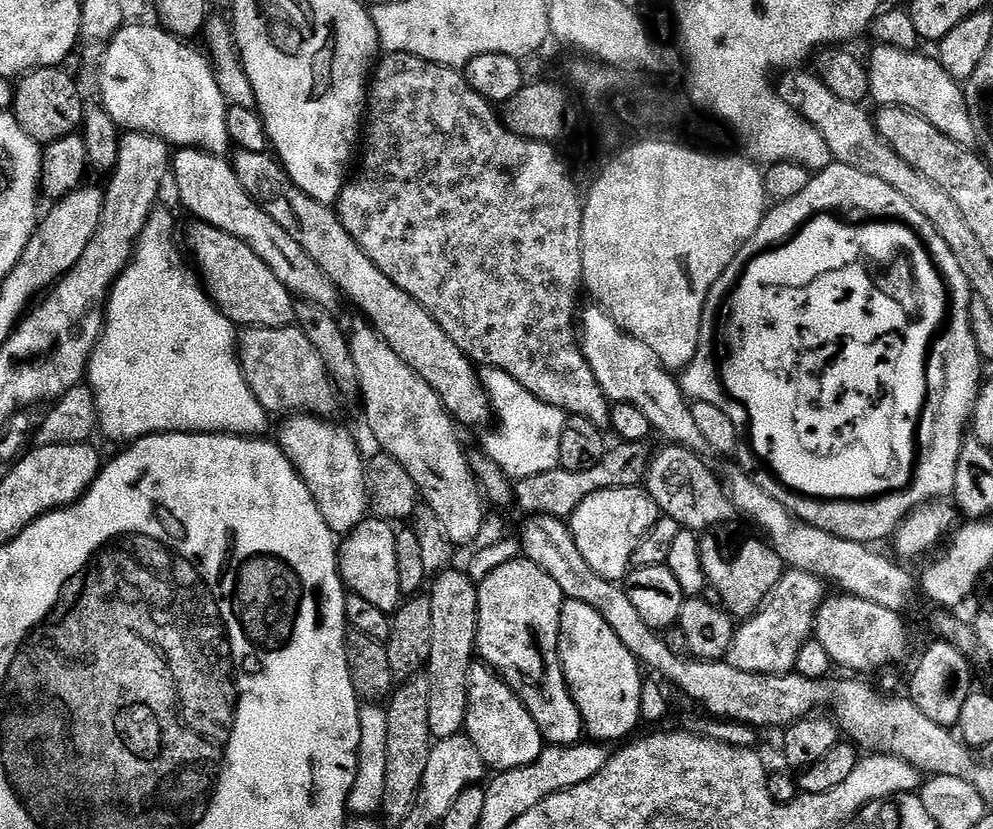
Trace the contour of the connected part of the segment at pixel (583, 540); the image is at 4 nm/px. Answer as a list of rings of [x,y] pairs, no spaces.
[[[643,487],[628,489],[606,489],[582,501],[570,517],[570,527],[582,558],[602,578],[620,582],[632,568],[634,550],[644,540],[644,535],[660,519],[662,513],[654,498]]]

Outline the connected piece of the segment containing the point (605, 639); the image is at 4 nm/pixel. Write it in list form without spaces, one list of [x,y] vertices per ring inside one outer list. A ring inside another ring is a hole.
[[[564,601],[560,619],[560,665],[572,701],[584,719],[584,731],[593,741],[624,742],[636,727],[641,727],[642,665],[626,646],[622,646],[622,638],[614,634],[606,618],[602,618],[594,606],[586,606],[586,602]]]

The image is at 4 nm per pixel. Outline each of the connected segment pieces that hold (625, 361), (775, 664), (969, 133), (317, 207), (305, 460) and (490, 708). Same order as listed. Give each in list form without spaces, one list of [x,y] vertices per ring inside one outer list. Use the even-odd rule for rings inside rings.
[[[592,306],[585,316],[583,313],[582,347],[590,370],[594,370],[594,378],[598,378],[598,386],[602,386],[609,401],[638,406],[638,410],[650,418],[653,429],[668,439],[665,441],[681,448],[691,448],[697,454],[705,451],[702,433],[694,422],[692,404],[686,399],[677,377],[645,344],[623,332],[599,307]]]
[[[785,571],[784,577],[770,590],[755,616],[749,616],[735,629],[727,663],[738,670],[761,672],[767,676],[783,676],[796,667],[798,650],[813,639],[816,616],[826,599],[825,581],[809,572]]]
[[[883,46],[877,47],[875,49],[877,52],[872,56],[872,64],[870,60],[870,67],[868,68],[868,77],[870,78],[870,96],[874,101],[877,100],[877,105],[887,106],[889,108],[905,108],[907,112],[913,112],[914,114],[918,114],[922,118],[926,118],[926,122],[930,122],[930,126],[934,126],[938,130],[942,130],[942,134],[946,134],[946,138],[950,138],[954,142],[958,142],[959,144],[963,144],[965,146],[972,146],[977,143],[976,131],[974,130],[974,122],[970,118],[970,114],[968,113],[968,107],[966,106],[966,98],[964,97],[963,87],[955,80],[954,78],[950,78],[948,74],[946,74],[946,70],[942,70],[942,66],[940,65],[939,59],[933,58],[932,60],[928,56],[920,56],[921,53],[919,51],[914,52],[902,52],[897,48],[886,48]]]
[[[237,151],[236,157],[231,157],[230,163],[236,171],[238,182],[246,194],[258,207],[270,214],[321,270],[332,280],[332,285],[373,324],[375,335],[379,336],[414,369],[429,386],[436,391],[444,408],[452,415],[457,425],[468,428],[480,428],[489,419],[493,419],[492,402],[484,389],[484,381],[478,375],[471,360],[465,356],[462,349],[454,346],[454,342],[430,318],[430,314],[410,294],[406,294],[350,238],[346,226],[342,226],[335,207],[318,202],[302,191],[284,171],[283,164],[275,155],[268,152]]]
[[[292,414],[280,428],[278,443],[297,474],[306,482],[322,518],[337,534],[353,532],[369,515],[370,503],[365,478],[365,457],[360,457],[356,440],[344,428],[327,424],[315,414]]]
[[[474,662],[470,666],[466,686],[468,705],[464,732],[470,742],[478,746],[478,754],[485,766],[501,773],[533,764],[544,751],[546,741],[516,691],[483,662]]]

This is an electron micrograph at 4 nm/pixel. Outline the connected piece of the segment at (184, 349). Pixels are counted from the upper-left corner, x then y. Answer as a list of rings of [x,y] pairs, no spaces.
[[[158,220],[149,223],[148,227],[145,228],[132,259],[128,261],[127,268],[116,280],[116,283],[112,285],[106,305],[104,331],[88,363],[86,380],[93,394],[96,395],[96,409],[100,415],[99,431],[101,433],[105,432],[112,440],[128,440],[124,442],[135,442],[143,438],[143,436],[158,436],[162,432],[195,432],[197,434],[259,437],[261,434],[267,433],[264,431],[268,428],[270,414],[261,406],[258,398],[254,398],[254,394],[240,369],[237,325],[233,324],[231,320],[227,320],[220,313],[220,309],[212,303],[208,294],[198,283],[197,277],[191,271],[189,271],[190,273],[179,272],[180,264],[176,261],[175,254],[172,253],[172,240],[168,237],[168,224],[164,220]]]

